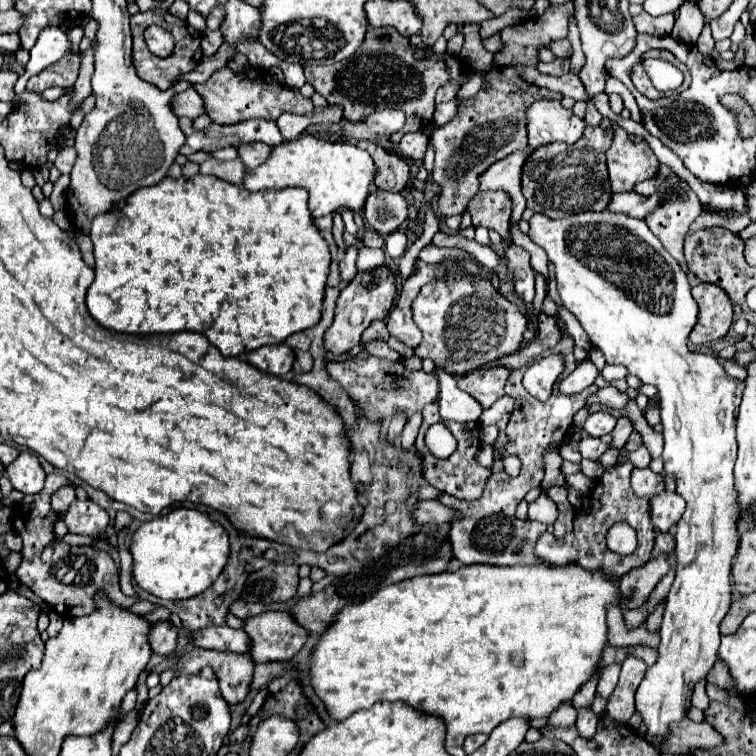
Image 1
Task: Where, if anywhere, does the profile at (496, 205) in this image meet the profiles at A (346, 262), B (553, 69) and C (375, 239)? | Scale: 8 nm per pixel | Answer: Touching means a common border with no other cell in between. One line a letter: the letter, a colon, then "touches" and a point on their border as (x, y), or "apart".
A: apart
B: apart
C: apart

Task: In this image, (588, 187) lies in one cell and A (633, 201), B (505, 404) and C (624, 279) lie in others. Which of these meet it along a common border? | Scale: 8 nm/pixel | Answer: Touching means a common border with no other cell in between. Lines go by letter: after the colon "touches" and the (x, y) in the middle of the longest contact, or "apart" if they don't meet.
A: touches (610, 200)
B: apart
C: touches (569, 215)

